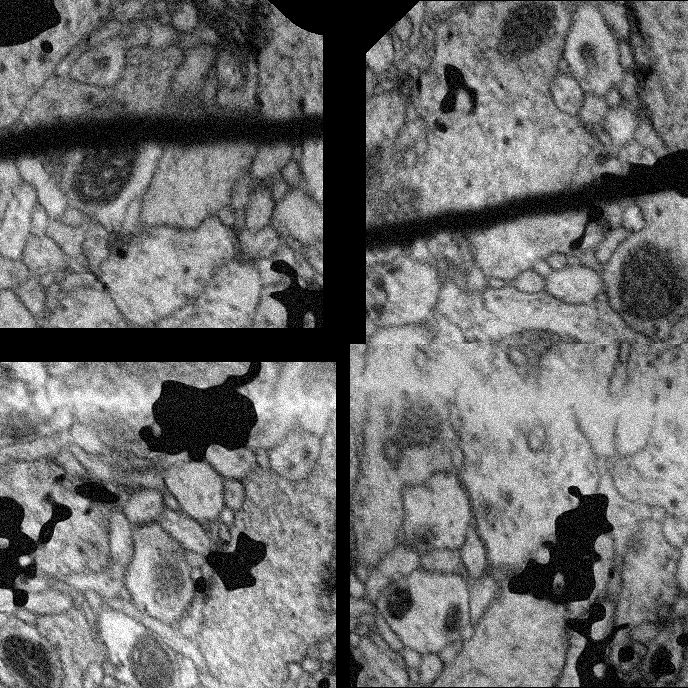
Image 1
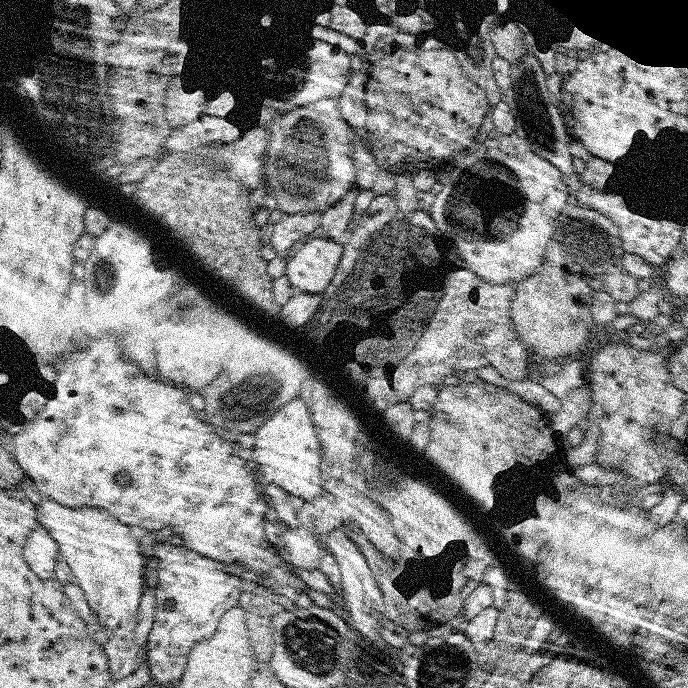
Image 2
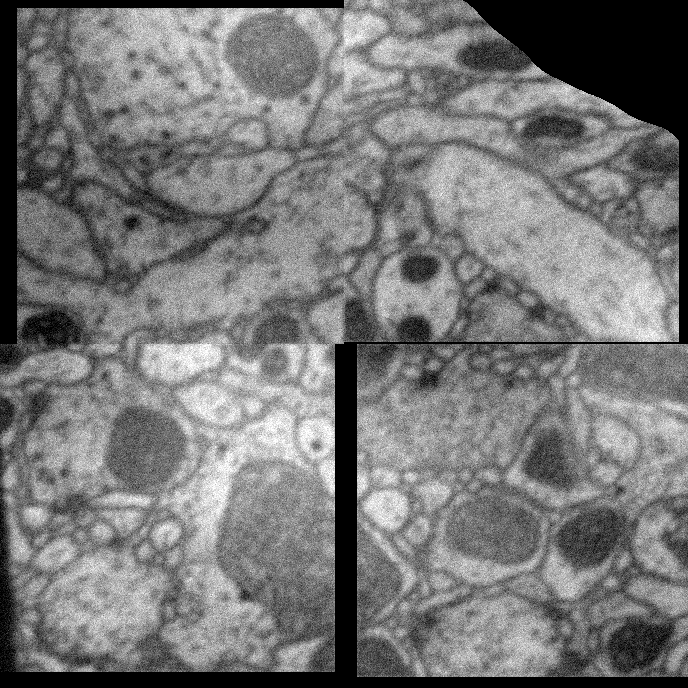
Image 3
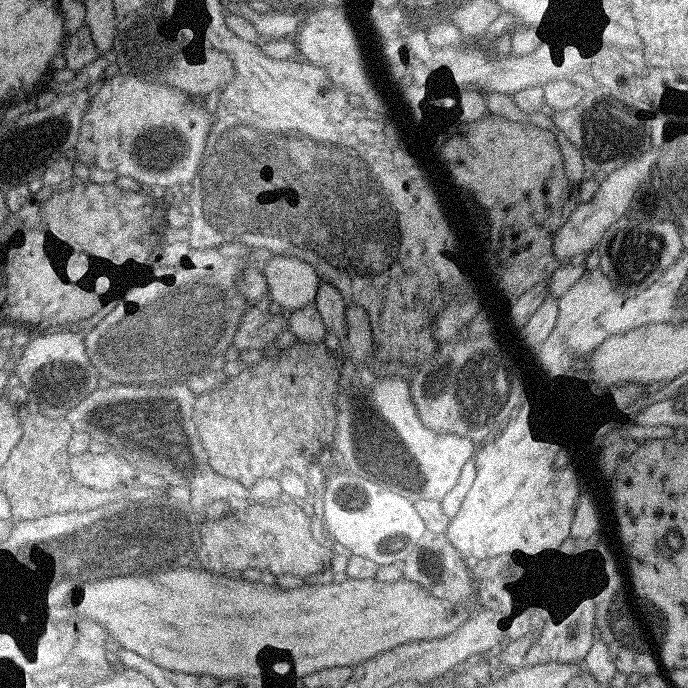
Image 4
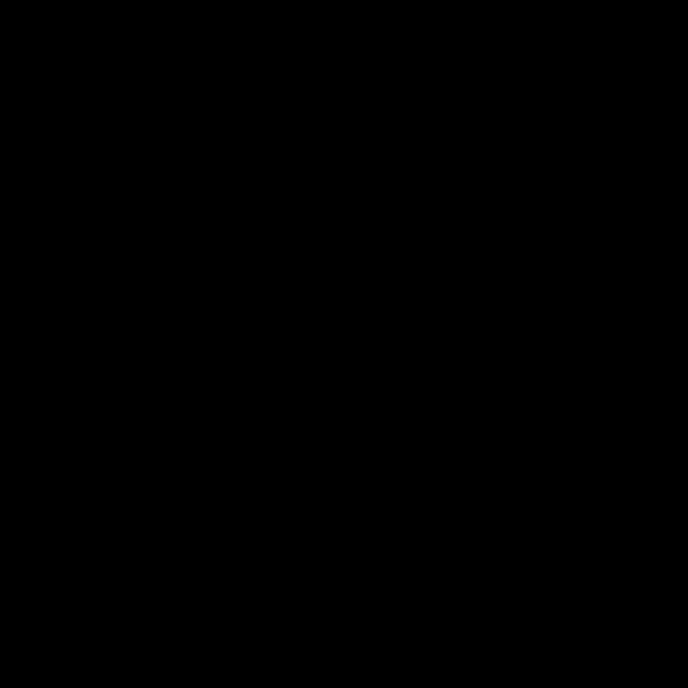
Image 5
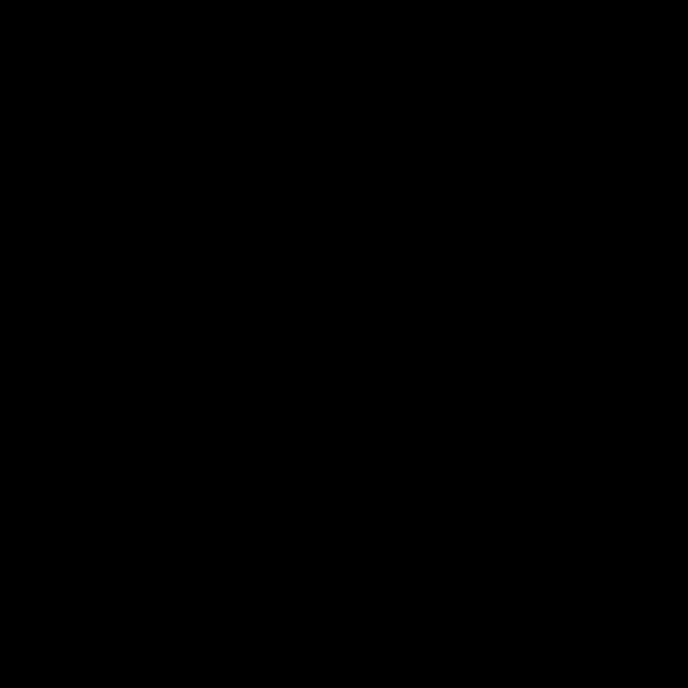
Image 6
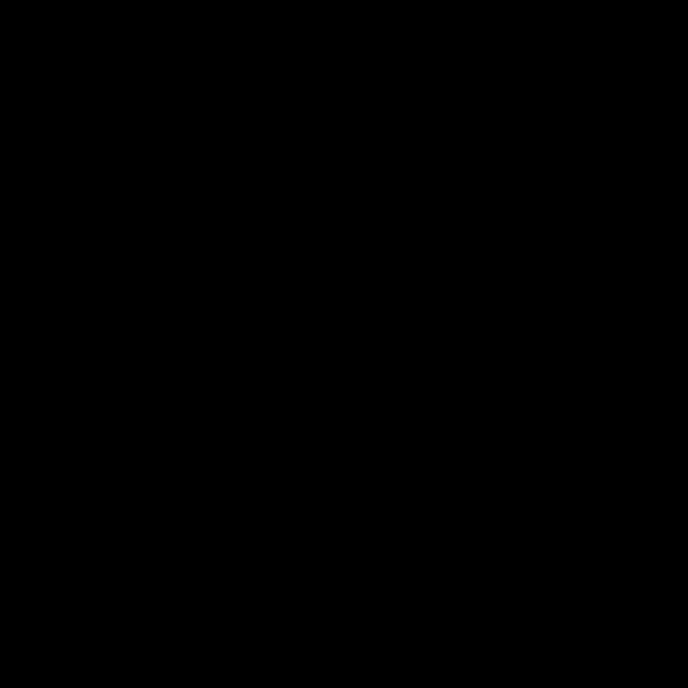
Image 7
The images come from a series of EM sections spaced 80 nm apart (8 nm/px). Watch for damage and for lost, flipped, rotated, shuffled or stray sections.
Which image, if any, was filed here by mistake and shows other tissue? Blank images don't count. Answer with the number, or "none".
none

